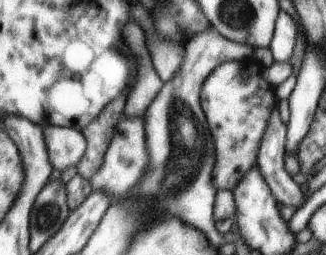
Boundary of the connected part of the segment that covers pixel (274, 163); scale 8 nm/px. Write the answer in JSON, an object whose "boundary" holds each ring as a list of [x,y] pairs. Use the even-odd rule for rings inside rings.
{"boundary":[[[273,109],[272,116],[268,117],[264,139],[260,141],[257,167],[275,200],[297,209],[306,197],[301,186],[295,184],[283,168],[285,138],[286,127],[281,123],[277,110]]]}

